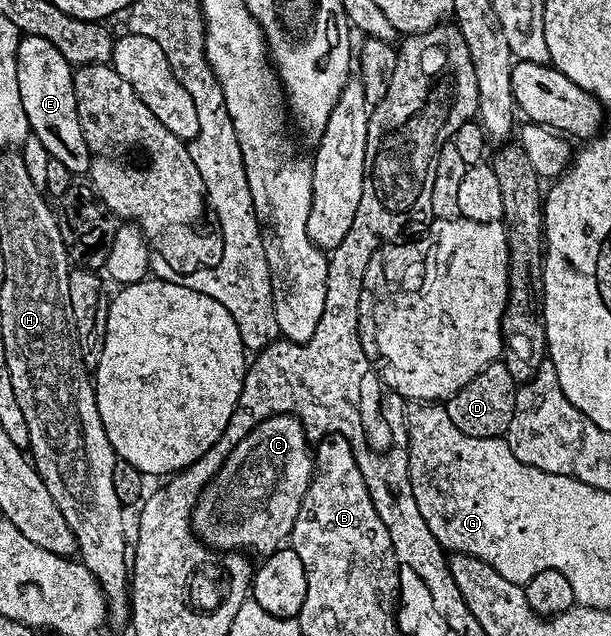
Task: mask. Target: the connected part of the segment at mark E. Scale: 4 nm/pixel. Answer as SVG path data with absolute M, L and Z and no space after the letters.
M22 42L16 51L18 90L22 94L22 110L26 110L31 135L36 136L38 142L46 146L49 157L62 162L66 170L74 174L87 173L90 168L88 147L82 134L72 77L68 74L65 76L32 76L32 63L36 60L35 46L37 47L32 42Z

